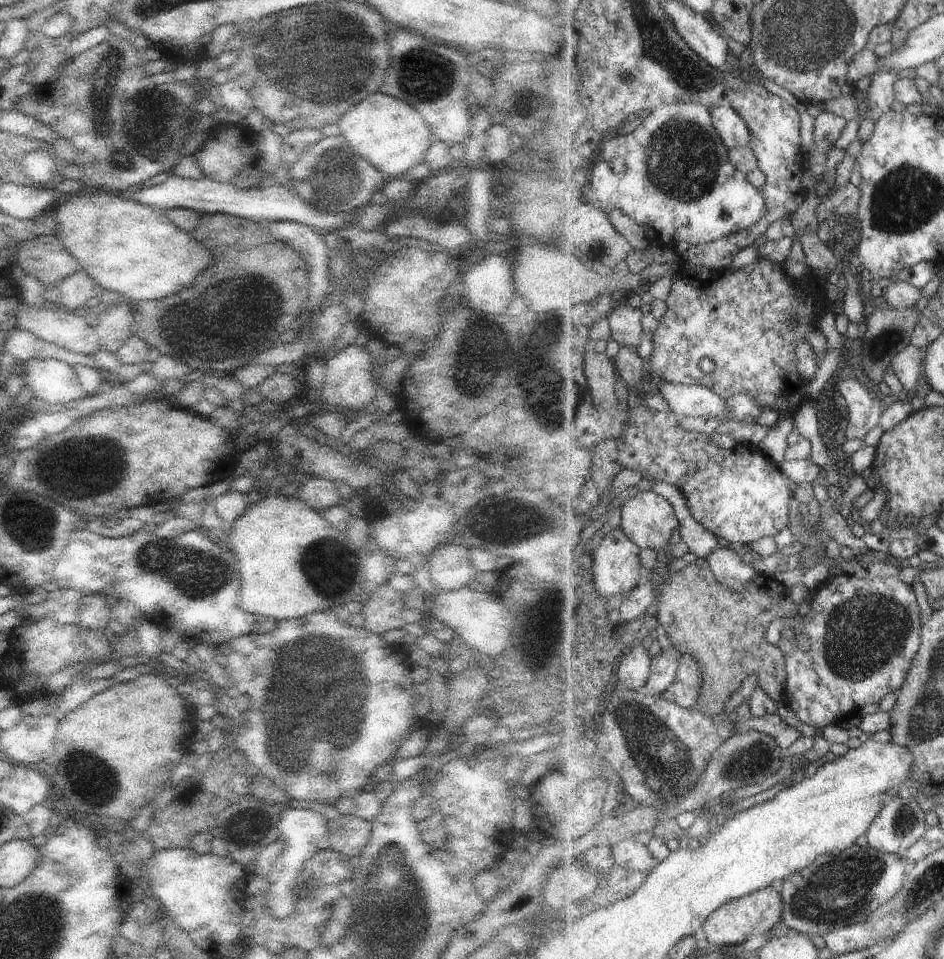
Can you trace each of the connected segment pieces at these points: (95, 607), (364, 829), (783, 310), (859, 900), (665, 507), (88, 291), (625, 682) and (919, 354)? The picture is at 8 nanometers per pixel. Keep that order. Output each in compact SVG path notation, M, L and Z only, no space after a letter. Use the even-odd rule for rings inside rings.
M103 594L83 595L77 612L77 626L81 631L92 629L106 632L106 624L110 620L110 608Z
M311 802L311 808L317 808L327 820L329 828L329 850L343 854L347 858L358 856L367 846L372 825L364 819L353 814L341 815L334 806L325 806Z
M765 258L741 270L714 273L707 268L681 262L673 280L666 301L667 313L658 320L653 336L654 350L650 357L652 376L671 383L703 386L726 400L737 394L749 394L761 409L769 408L780 415L792 416L799 411L809 398L805 390L807 381L797 372L795 352L799 344L807 343L807 334L818 330L818 321L831 310L831 303L826 298L826 281L812 275L793 280L783 263L777 264ZM701 358L709 358L715 364L709 374L699 368Z
M851 846L841 854L831 854L831 880L829 880L829 856L817 858L817 862L794 873L784 880L781 890L784 899L784 918L782 922L794 933L818 935L823 937L841 926L847 927L865 922L868 915L881 908L885 902L897 896L912 867L905 853L883 853L877 848ZM863 862L863 876L861 876Z
M651 489L639 491L621 509L621 528L641 549L665 551L673 532L679 529L673 506Z
M80 269L71 274L57 289L58 306L73 312L83 312L85 302L95 296L98 287Z
M639 645L627 650L626 656L617 668L619 686L623 689L642 691L651 677L652 657Z
M911 344L901 350L892 362L894 374L901 380L905 397L913 394L917 381L922 378L925 350Z

